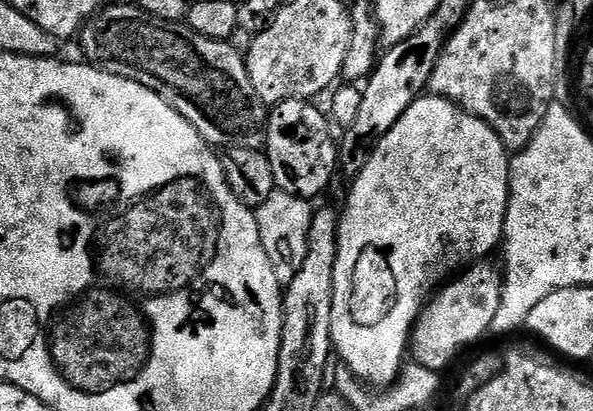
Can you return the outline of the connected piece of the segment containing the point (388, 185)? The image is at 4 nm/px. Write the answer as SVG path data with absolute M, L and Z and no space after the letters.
M425 94L413 102L410 110L406 110L406 114L402 114L402 118L398 118L396 125L380 139L380 143L372 151L364 169L351 181L352 193L349 194L348 201L344 204L344 212L339 213L340 237L338 238L338 258L334 266L332 347L339 363L345 364L360 379L360 383L367 384L376 390L384 390L395 384L401 368L405 367L406 357L410 352L412 329L415 328L416 320L424 310L426 297L433 291L432 279L435 276L451 277L453 274L459 273L462 266L483 261L485 258L491 257L488 255L495 248L501 247L504 239L506 210L509 205L510 182L512 181L508 176L509 167L510 153L498 138L498 134L486 121L472 116L469 112L459 108L457 104L451 104L449 100L444 100L440 96Z

